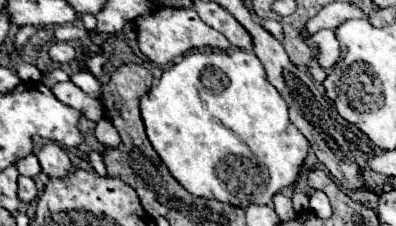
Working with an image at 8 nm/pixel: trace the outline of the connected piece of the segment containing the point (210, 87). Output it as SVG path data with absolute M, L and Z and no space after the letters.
M195 51L185 55L141 99L141 117L153 149L181 185L195 185L195 195L205 199L215 199L215 195L231 191L227 203L243 209L249 205L267 205L275 193L293 185L309 151L307 139L289 121L287 103L267 81L265 69L253 51Z

